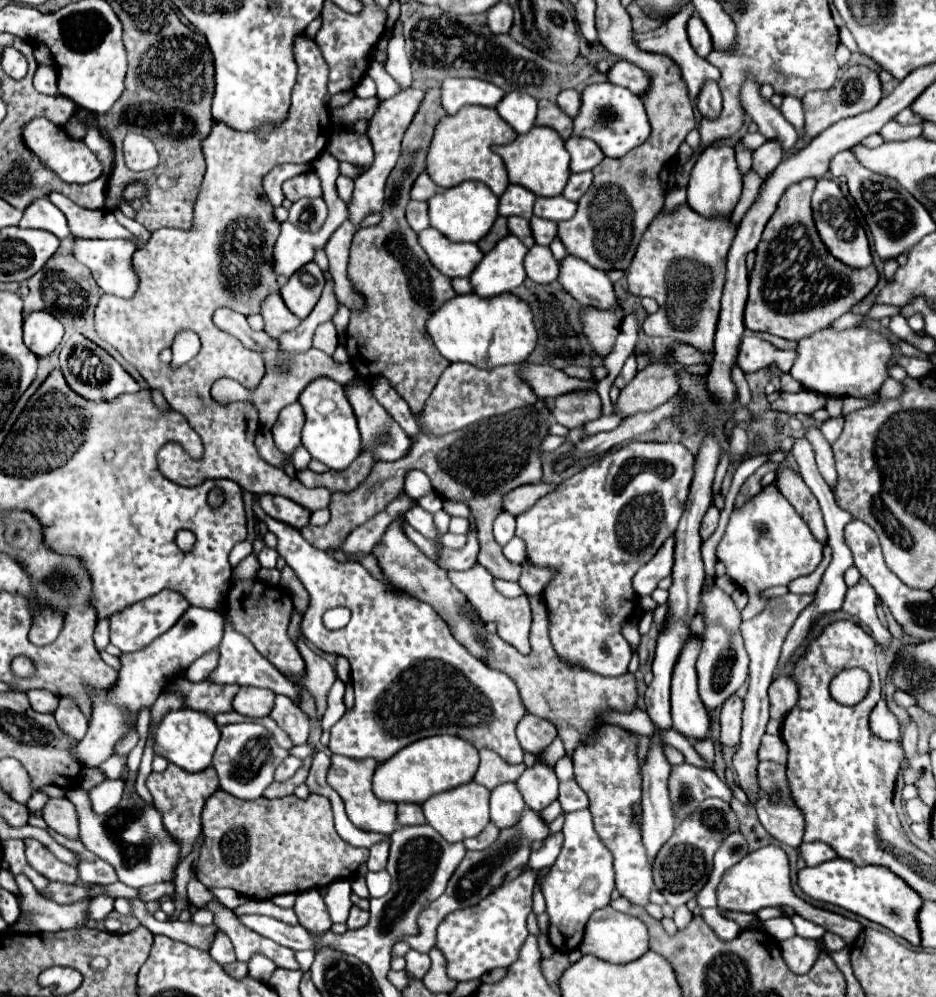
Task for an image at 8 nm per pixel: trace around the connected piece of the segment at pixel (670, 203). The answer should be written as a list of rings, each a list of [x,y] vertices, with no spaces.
[[[671,188],[669,192],[667,192],[667,196],[665,196],[665,208],[667,210],[673,210],[675,206],[679,206],[679,204],[683,204],[683,202],[687,202],[687,194],[685,194],[685,188]]]

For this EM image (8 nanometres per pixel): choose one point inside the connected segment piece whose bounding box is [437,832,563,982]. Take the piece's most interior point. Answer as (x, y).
(489, 935)

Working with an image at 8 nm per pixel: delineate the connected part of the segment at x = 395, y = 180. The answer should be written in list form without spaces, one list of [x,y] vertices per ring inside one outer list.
[[[439,86],[429,88],[415,118],[405,130],[401,156],[387,178],[383,220],[377,226],[355,232],[349,256],[349,278],[367,300],[363,312],[351,312],[345,344],[349,362],[361,380],[365,376],[387,378],[397,394],[409,404],[415,418],[421,416],[433,386],[449,366],[449,360],[443,360],[435,344],[431,344],[425,322],[431,312],[455,296],[455,290],[451,278],[443,276],[427,260],[427,254],[417,240],[417,232],[405,220],[405,208],[411,200],[409,192],[415,178],[425,170],[425,156],[433,140],[433,130],[445,114]]]

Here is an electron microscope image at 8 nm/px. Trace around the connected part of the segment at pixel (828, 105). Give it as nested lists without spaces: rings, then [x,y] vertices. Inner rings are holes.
[[[851,66],[841,76],[841,80],[837,82],[837,86],[833,86],[833,88],[829,88],[825,92],[823,90],[807,92],[801,98],[801,104],[803,104],[803,110],[805,110],[805,134],[797,140],[795,152],[801,150],[803,146],[807,146],[815,136],[819,136],[831,124],[835,124],[835,122],[839,122],[843,118],[857,116],[861,112],[867,112],[867,110],[875,108],[875,104],[879,104],[881,98],[883,98],[883,92],[881,92],[879,76],[871,68],[867,68],[867,66]]]

